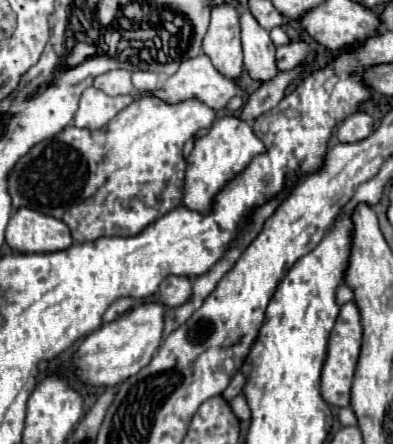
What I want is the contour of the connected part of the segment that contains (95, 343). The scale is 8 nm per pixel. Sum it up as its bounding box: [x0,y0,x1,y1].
[75,303,167,385]

